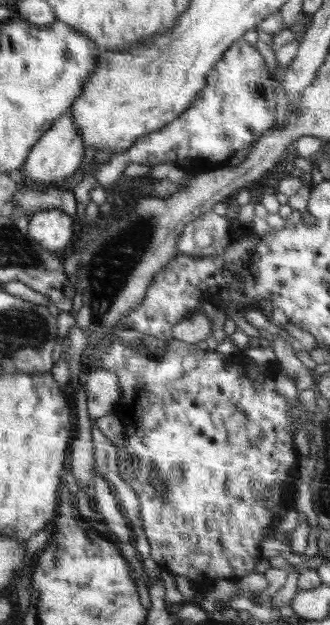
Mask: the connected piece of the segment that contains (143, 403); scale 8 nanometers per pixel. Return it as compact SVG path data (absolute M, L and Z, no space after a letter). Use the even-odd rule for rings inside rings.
M175 338L169 341L165 353L161 357L157 357L149 352L146 341L142 341L141 346L143 347L141 347L140 353L136 353L135 345L127 347L121 342L111 340L103 352L97 352L96 360L92 360L92 362L96 364L96 369L113 370L119 377L121 397L114 413L124 426L128 445L125 449L118 449L117 454L137 454L137 460L142 460L145 463L144 476L125 478L125 480L135 490L139 504L141 504L142 527L151 548L150 558L173 575L185 576L190 581L194 579L207 580L207 582L219 579L236 580L248 576L256 572L255 568L262 559L260 549L265 530L274 524L276 519L280 520L282 512L293 507L293 500L287 494L294 492L293 488L300 483L297 460L295 459L297 451L293 443L294 430L289 411L292 405L285 399L285 396L277 391L274 370L267 366L259 369L253 360L250 360L249 364L234 362L227 364L227 358L224 358L216 350L202 350L197 346L197 343L189 344ZM151 472L155 472L165 482L165 486L167 486L165 493L160 494L151 486L149 483Z

